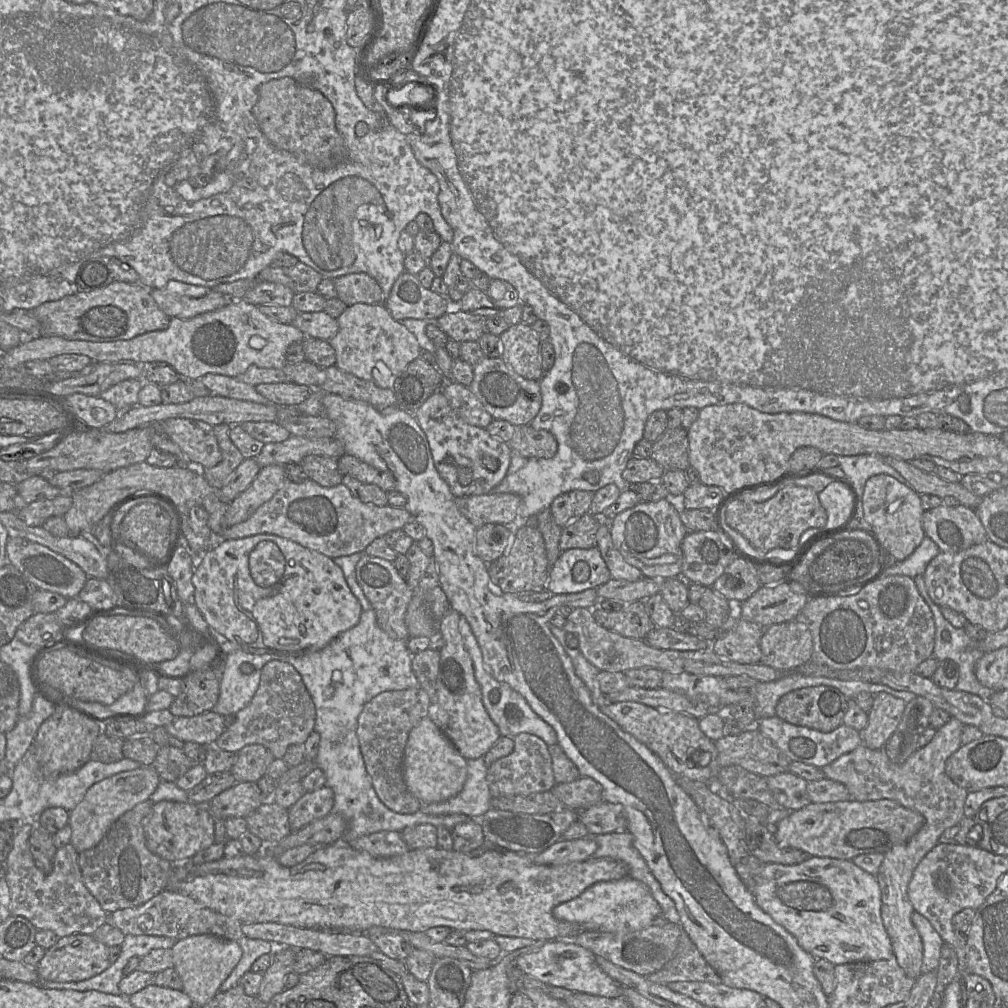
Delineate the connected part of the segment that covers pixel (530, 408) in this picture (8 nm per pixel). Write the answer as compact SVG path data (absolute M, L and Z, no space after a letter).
M483 357L474 365L474 378L468 386L486 411L497 420L505 420L514 426L530 424L542 405L539 381L518 375L501 357Z

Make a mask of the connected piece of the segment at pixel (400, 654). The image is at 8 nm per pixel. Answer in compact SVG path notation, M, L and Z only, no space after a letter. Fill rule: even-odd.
M363 551L333 559L363 609L357 625L341 633L323 649L308 654L252 654L240 648L227 648L224 666L218 669L220 695L213 708L214 712L227 719L233 718L251 702L259 687L261 670L272 660L287 662L296 669L316 709L314 730L320 735L320 746L315 763L323 771L326 785L334 792L331 812L341 815L348 824L346 833L338 842L340 844L381 831L401 833L420 824L448 824L450 827L456 822L478 820L492 807L492 796L486 781L488 765L483 757L467 760L467 779L458 795L444 802L422 805L420 811L414 814L396 813L377 796L360 750L356 733L358 717L364 705L382 692L421 686L412 670L413 655L407 648L407 641L390 638L378 626L375 611L356 580L356 564L364 554ZM243 663L252 664L254 671L249 675L243 674Z

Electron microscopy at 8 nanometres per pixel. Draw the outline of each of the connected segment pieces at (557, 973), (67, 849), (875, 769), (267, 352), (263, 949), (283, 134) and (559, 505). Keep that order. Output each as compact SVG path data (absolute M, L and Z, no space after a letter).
M549 940L538 951L517 956L515 965L524 973L551 986L603 997L622 995L622 986L603 971L596 962L596 955L570 940Z
M23 822L18 833L12 836L13 847L5 861L5 880L10 890L10 912L12 916L21 916L30 921L37 930L51 930L58 938L72 934L92 935L108 920L108 913L102 909L84 884L78 864L78 852L71 843L56 850L53 869L49 874L41 872L35 865L30 851L29 838L36 827L35 822Z
M952 717L937 729L929 744L919 748L902 764L893 763L883 748L873 750L861 744L822 767L825 778L840 782L848 789L850 800L864 802L890 799L919 812L925 818L924 825L912 838L884 853L883 862L876 875L881 889L881 916L894 956L905 974L915 980L922 974L923 943L912 922L914 908L908 897L908 885L916 867L939 843L939 837L944 830L959 825L965 817L964 803L969 792L955 784L945 771L947 759L962 746L961 734L964 726Z
M230 300L222 308L201 313L193 318L170 318L170 324L163 331L147 332L128 340L92 342L85 340L69 340L55 335L42 335L32 339L24 339L17 346L2 351L3 367L14 368L17 365L30 360L48 360L51 357L62 354L81 354L89 357L92 362L137 362L151 363L162 361L169 363L185 380L200 379L207 373L221 374L236 377L244 373L251 365L260 368L282 369L286 364L286 349L294 342L303 342L305 334L293 324L279 323L263 313L254 304L241 300Z
M242 936L238 943L242 949L242 957L228 978L221 984L219 992L227 991L239 984L240 978L248 971L251 971L253 963L264 954L274 954L276 947L273 943L261 940L251 939Z
M291 77L272 79L258 88L253 115L266 139L315 168L328 169L347 160L344 140L336 128L336 113L320 91L298 83Z
M573 490L557 496L549 509L554 521L560 527L566 526L574 519L589 513L594 492Z

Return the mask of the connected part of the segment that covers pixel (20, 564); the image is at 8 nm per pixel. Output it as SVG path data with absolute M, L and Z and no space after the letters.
M9 538L6 544L6 553L9 563L18 569L36 589L55 592L66 599L77 597L88 579L86 573L74 562L27 538Z

